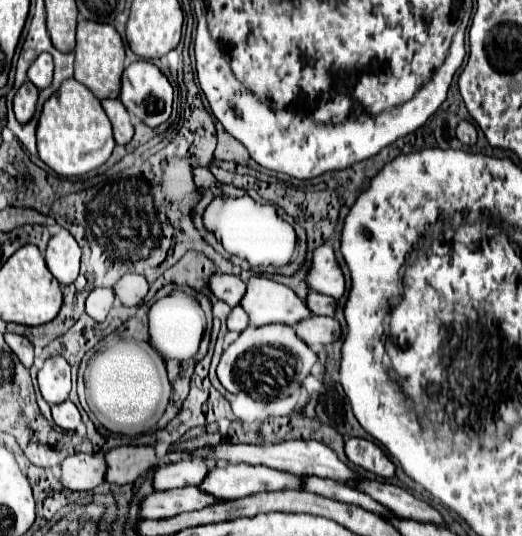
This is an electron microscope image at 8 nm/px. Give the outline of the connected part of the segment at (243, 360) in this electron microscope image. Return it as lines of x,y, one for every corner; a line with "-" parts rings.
263,325
247,327
235,343
231,343
219,361
217,377
229,393
247,393
257,401
271,401
267,395
287,397
301,387
311,367
317,363
317,355
295,335
289,325

